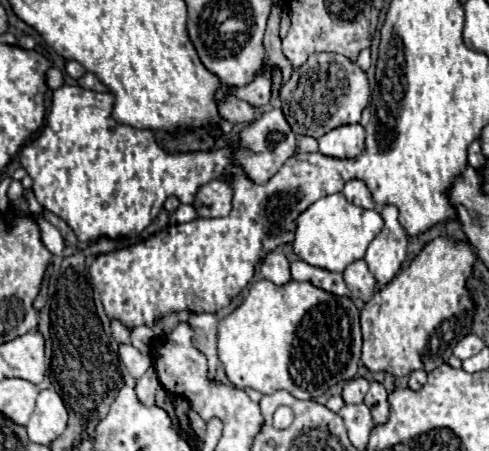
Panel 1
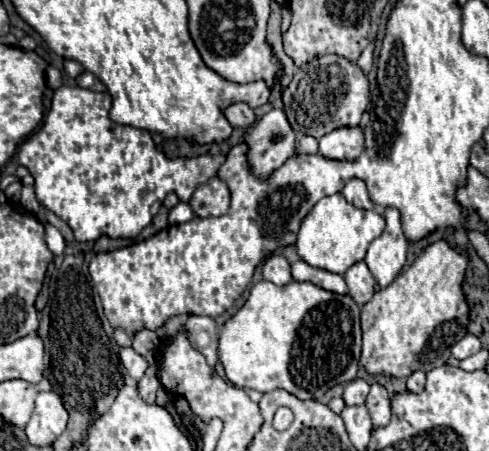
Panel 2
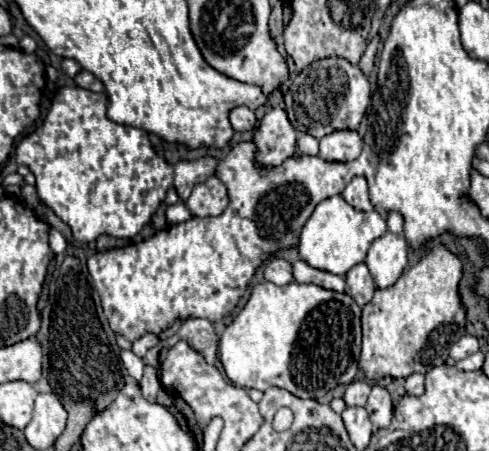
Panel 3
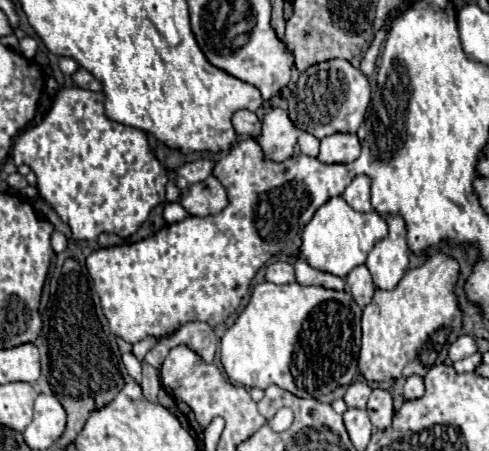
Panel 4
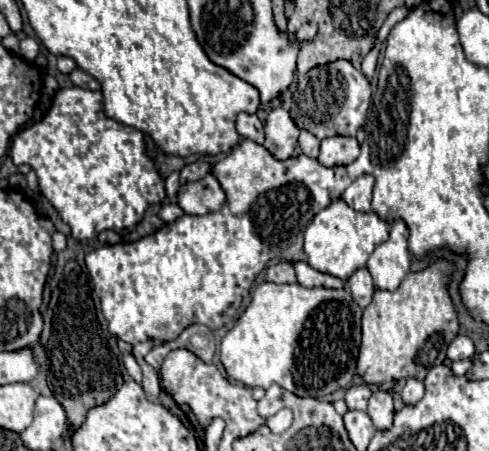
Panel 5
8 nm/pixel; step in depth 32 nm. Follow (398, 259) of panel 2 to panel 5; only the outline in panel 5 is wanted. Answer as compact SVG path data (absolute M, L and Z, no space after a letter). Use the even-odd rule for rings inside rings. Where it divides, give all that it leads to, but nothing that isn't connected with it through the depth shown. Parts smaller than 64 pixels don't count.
M402 220L390 222L390 238L372 252L366 268L372 274L376 288L396 290L400 286L410 272L408 228Z

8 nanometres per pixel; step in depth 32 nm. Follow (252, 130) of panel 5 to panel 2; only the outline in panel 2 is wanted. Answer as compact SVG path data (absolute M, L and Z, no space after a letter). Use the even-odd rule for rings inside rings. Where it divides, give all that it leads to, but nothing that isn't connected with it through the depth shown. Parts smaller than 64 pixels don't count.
M242 102L228 106L226 108L226 118L234 128L244 128L244 130L248 130L256 122L254 110L248 104L242 104Z

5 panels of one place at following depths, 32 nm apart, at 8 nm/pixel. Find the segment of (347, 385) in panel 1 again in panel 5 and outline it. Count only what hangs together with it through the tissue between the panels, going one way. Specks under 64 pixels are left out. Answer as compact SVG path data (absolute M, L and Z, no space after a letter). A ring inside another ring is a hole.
M366 384L360 386L352 386L346 390L346 404L350 410L366 410L368 406L368 398L370 398L370 388Z

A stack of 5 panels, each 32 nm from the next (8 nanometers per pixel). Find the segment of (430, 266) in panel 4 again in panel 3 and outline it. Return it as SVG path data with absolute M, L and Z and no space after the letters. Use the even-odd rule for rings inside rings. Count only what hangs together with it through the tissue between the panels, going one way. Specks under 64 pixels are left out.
M436 246L416 266L408 268L392 288L376 290L376 296L362 310L364 336L362 336L362 354L358 366L368 380L382 380L386 376L406 378L414 372L426 374L430 368L446 362L450 346L464 336L466 310L460 304L460 296L458 296L460 278L462 278L460 258L448 252L444 246Z

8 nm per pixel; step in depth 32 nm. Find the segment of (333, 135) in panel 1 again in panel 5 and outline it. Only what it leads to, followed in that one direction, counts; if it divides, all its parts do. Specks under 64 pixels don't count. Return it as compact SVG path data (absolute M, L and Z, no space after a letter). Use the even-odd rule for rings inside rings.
M334 136L334 138L322 140L318 162L326 168L346 166L346 164L352 164L358 158L358 154L360 154L360 146L358 146L356 138Z

